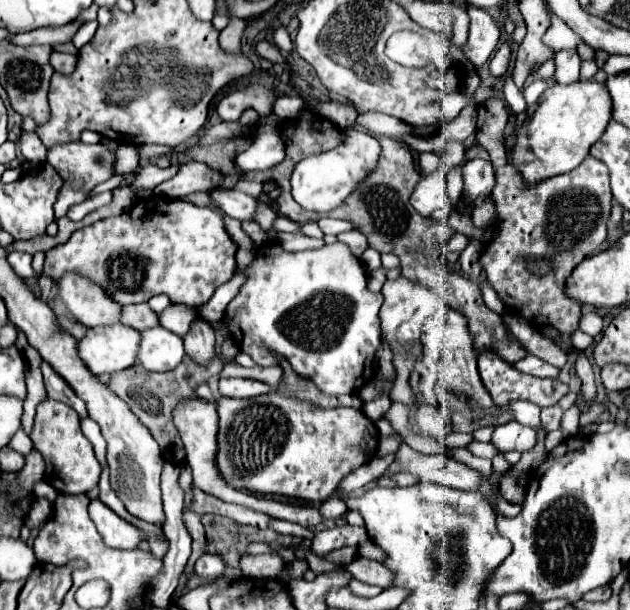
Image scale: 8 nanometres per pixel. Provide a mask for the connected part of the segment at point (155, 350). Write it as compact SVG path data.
M155 326L151 330L143 330L141 350L137 360L151 372L169 372L181 364L185 356L183 338L165 330L163 326Z

